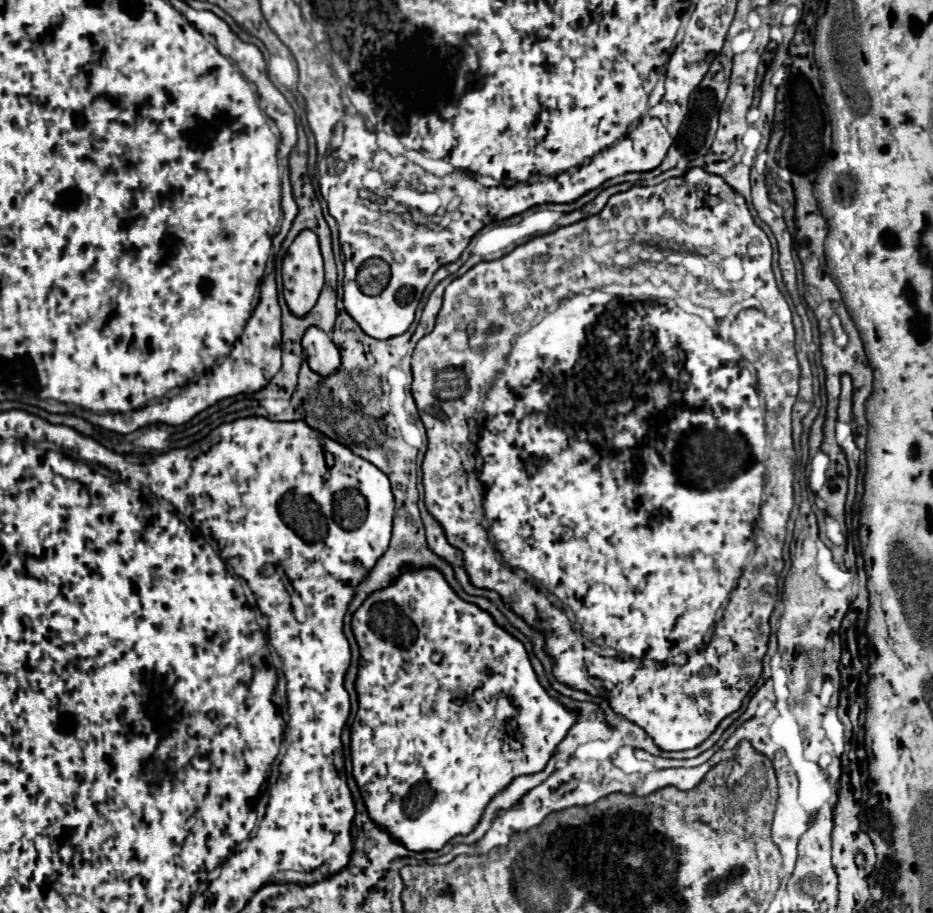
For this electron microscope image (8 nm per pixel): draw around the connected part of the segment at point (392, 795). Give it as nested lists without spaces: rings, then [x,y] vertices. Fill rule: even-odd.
[[[422,568],[420,572],[404,570],[400,580],[396,580],[396,584],[392,584],[392,588],[384,588],[384,592],[374,592],[354,612],[352,630],[356,636],[356,642],[360,642],[360,668],[358,668],[356,690],[358,690],[360,700],[362,700],[358,716],[352,724],[352,744],[350,744],[352,766],[354,766],[352,774],[354,774],[356,784],[362,788],[362,798],[364,798],[366,810],[372,816],[372,820],[376,820],[376,824],[380,824],[382,828],[388,828],[388,832],[392,832],[392,836],[396,840],[400,840],[408,850],[414,850],[414,852],[440,850],[450,838],[472,832],[474,826],[478,824],[486,804],[500,790],[504,790],[512,782],[512,778],[542,770],[546,760],[554,752],[554,748],[564,740],[564,736],[568,734],[568,730],[576,722],[576,714],[568,712],[564,706],[560,706],[542,688],[542,684],[538,682],[538,678],[532,670],[532,664],[530,664],[530,658],[526,654],[524,644],[518,642],[516,638],[512,638],[502,628],[498,628],[488,612],[458,598],[458,594],[448,586],[444,576],[440,572],[436,572],[434,568]],[[436,652],[442,654],[440,662],[430,660],[432,654],[436,654]],[[482,774],[488,774],[488,784],[482,784]],[[472,788],[478,788],[476,796],[474,796]]]

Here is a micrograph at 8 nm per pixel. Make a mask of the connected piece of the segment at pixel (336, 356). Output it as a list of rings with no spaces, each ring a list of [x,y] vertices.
[[[308,328],[302,340],[302,348],[308,356],[310,368],[320,376],[330,376],[340,368],[340,352],[332,342],[332,336],[320,328]]]

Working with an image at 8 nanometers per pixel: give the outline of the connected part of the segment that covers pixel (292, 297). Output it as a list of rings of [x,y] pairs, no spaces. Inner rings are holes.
[[[304,230],[298,234],[298,238],[288,248],[288,254],[282,264],[282,278],[284,278],[284,300],[290,308],[290,312],[298,318],[306,316],[314,304],[318,302],[320,290],[324,286],[324,266],[322,266],[322,254],[318,248],[318,236],[312,230]]]

